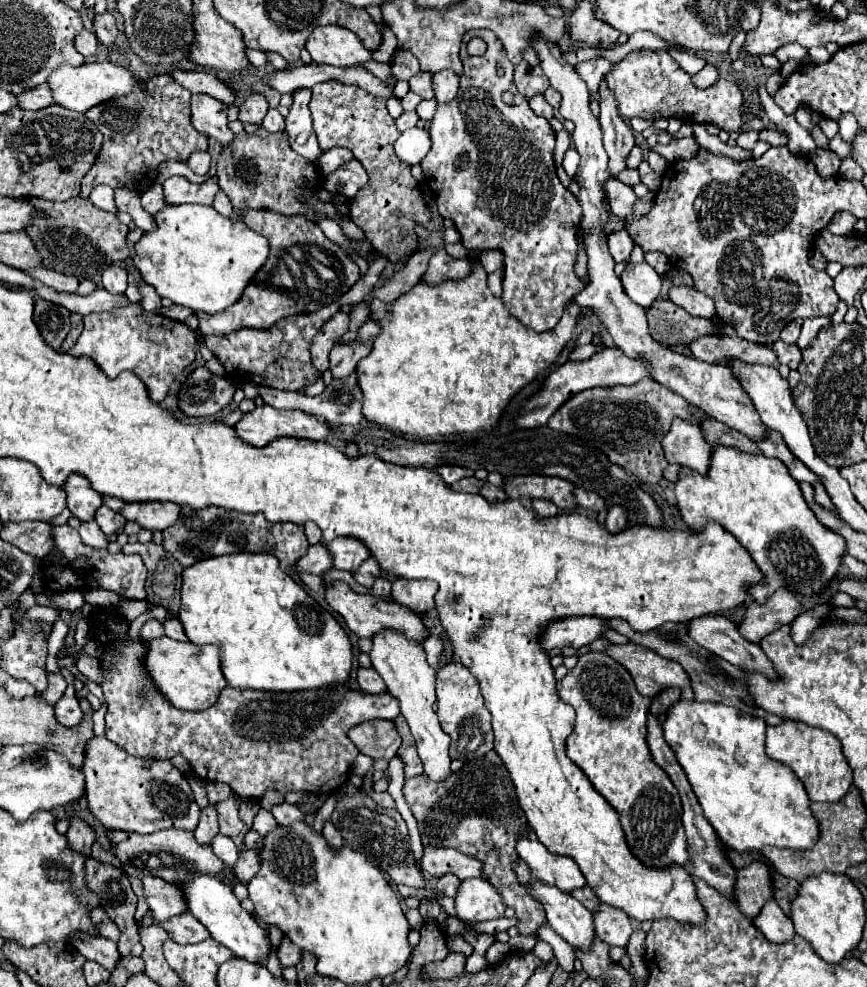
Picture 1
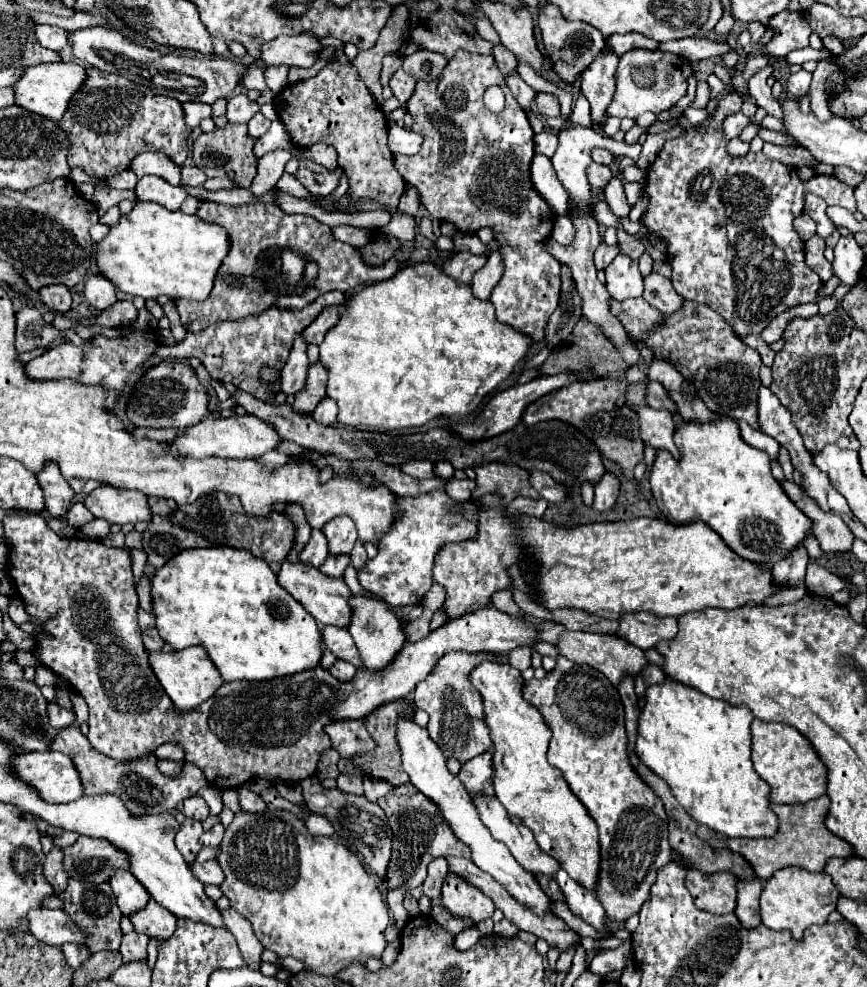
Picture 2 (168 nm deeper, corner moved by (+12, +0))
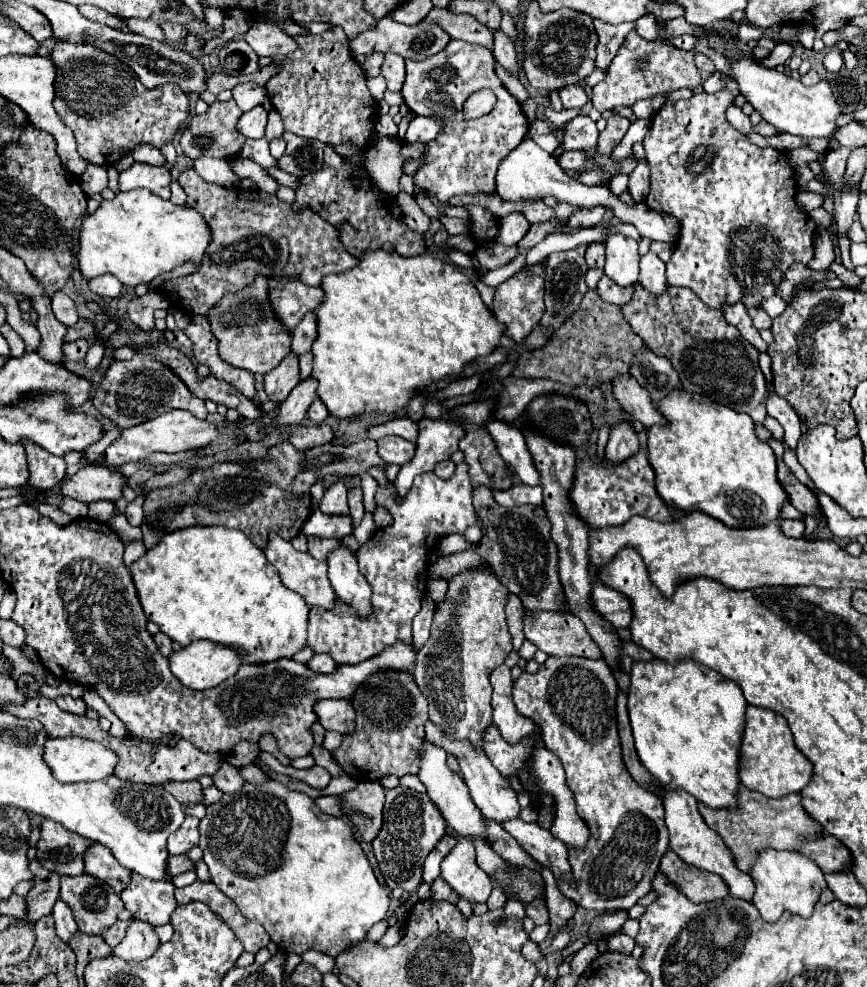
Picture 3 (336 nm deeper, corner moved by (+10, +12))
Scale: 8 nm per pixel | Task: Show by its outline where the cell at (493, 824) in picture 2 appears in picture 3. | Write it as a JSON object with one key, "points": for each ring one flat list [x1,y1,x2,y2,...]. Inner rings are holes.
{"points":[[433,722,425,724,425,738,431,740,437,746,443,746,447,754,453,754,459,762,459,774,463,776,467,788,469,788,469,796,473,798,473,802,477,804,477,808,483,812,485,818,495,820,495,822,503,822,509,818,519,818,519,804,517,804,517,794,515,790,505,782,505,778,497,772,497,768,493,768,491,760,487,758,487,754,483,752,481,746,477,744,469,744,469,740,449,740,445,736,445,732,441,732]]}

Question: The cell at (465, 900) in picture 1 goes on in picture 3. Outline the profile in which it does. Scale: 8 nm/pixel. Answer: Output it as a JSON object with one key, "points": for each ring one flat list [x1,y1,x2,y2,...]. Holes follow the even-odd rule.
{"points":[[459,838,455,848,443,858,441,864,443,880,469,902,487,902,493,882,491,878,477,866,475,848,469,840]]}

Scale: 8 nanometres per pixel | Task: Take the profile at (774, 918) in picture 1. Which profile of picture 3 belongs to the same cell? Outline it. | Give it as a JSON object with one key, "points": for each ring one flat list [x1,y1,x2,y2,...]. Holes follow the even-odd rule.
{"points":[[661,784,661,790,663,790,661,800,663,800,663,808,665,808,665,824,667,824,669,834,671,834,669,848,683,862,693,864,697,868,703,868,707,872,719,874,725,880,725,884,729,886,731,896,751,900,751,896,755,892,755,884,753,884,751,876,737,870,737,866,733,862,733,856,731,856,729,848,723,844,721,836,703,822,699,810,697,810,697,800,693,796,689,796,689,792,681,792,681,788,669,788,669,786]]}

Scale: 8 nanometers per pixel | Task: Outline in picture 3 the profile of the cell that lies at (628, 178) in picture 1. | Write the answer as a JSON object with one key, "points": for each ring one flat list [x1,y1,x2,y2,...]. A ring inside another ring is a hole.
{"points":[[563,152,557,162,565,168,565,172,577,172,587,166,587,156,583,152]]}

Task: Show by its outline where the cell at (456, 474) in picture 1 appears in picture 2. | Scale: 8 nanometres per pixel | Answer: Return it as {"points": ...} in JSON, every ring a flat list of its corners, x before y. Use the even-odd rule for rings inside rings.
{"points":[[417,460,417,462,407,462,401,466,401,470,413,478,433,478,435,476,435,464,429,460]]}

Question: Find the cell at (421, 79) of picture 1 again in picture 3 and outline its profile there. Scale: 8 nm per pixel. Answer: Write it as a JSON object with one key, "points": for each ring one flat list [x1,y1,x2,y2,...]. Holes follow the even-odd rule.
{"points":[[385,54,385,60,381,64,381,76,387,82,387,90,391,92,399,92,405,80,405,60,397,54]]}

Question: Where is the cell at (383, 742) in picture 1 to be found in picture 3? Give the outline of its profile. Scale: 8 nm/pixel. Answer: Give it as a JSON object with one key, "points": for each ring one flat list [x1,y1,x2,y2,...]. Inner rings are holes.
{"points":[[317,700,315,714,325,730,351,734,355,730,355,710,349,700]]}

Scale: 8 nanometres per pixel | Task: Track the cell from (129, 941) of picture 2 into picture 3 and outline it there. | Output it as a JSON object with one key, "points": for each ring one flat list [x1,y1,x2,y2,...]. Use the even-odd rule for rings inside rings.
{"points":[[117,920,117,924,113,924,113,928,105,928,105,932,101,932,101,938,113,948,113,946,117,946,123,940,127,926,129,926,129,922]]}

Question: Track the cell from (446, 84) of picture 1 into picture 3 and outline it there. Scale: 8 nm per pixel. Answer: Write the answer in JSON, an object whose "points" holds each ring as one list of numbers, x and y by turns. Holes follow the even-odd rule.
{"points":[[389,16,381,18,377,22,377,26,369,32,361,32,361,36,355,36,349,40,349,50,355,56,369,56,373,52,395,52,403,58,411,58,411,60,425,60,429,56,433,56,435,52,441,52,445,48,445,44,449,42,449,34,439,28,439,24,435,22,419,22,415,26,405,26,405,24,397,24,393,22]]}

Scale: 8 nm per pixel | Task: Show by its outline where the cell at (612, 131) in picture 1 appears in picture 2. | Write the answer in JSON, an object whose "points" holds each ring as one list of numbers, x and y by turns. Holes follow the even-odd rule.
{"points":[[599,54,581,76,581,92,591,104,593,126,603,126,607,118,607,108,615,94,617,62,615,54]]}

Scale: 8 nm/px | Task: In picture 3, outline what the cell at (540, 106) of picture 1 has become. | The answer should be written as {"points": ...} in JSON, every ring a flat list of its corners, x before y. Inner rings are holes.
{"points":[[493,30,493,40,495,40,495,50,493,56,497,58,497,62,507,68,513,76,517,76,517,60,515,60,515,44,511,42,511,38,503,32,503,30]]}

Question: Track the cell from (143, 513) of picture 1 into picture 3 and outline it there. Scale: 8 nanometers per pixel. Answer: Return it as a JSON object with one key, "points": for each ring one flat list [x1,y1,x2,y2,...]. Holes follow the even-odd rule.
{"points":[[89,464,75,472,71,478,63,480,61,494,81,500,81,502,95,502,95,500,109,500,115,502,121,496,121,488,127,480,113,472,105,464]]}

